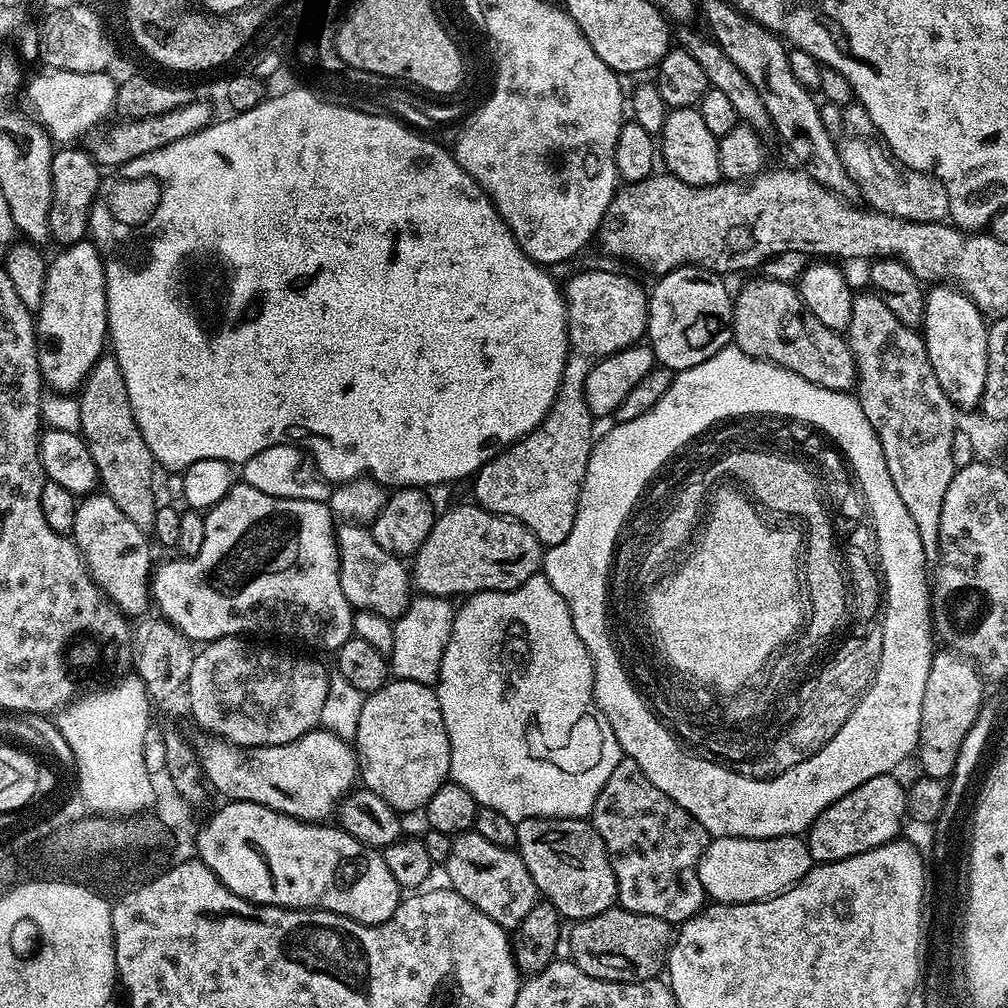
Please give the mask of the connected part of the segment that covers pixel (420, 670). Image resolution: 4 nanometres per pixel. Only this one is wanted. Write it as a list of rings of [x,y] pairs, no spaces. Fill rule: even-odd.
[[[418,594],[408,604],[403,615],[393,621],[394,650],[389,661],[391,673],[397,679],[429,686],[435,683],[440,676],[442,654],[453,633],[455,609],[455,605],[447,597]]]

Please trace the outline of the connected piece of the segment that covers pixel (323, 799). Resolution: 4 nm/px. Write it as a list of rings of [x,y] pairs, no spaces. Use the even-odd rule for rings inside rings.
[[[307,732],[302,738],[294,738],[294,742],[257,748],[241,748],[223,738],[209,741],[208,756],[201,755],[198,764],[203,779],[211,787],[213,784],[229,801],[261,804],[295,820],[327,821],[327,816],[337,811],[340,801],[353,791],[358,780],[355,747],[333,732]]]

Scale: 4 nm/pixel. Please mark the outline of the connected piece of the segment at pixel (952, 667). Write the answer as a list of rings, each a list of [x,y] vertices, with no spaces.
[[[940,650],[933,655],[930,674],[926,678],[926,690],[922,694],[920,742],[915,751],[915,755],[920,756],[919,771],[923,775],[943,782],[952,776],[963,740],[974,726],[986,699],[983,682],[975,664],[958,653]]]

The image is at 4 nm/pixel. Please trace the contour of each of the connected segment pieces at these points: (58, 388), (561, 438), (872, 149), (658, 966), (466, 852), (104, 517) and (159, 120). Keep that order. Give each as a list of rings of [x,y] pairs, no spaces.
[[[91,239],[79,240],[76,244],[61,247],[59,251],[56,257],[51,257],[47,265],[41,306],[34,316],[36,353],[43,383],[53,392],[72,394],[83,385],[88,372],[96,365],[106,348],[108,340],[106,274],[104,273],[104,259],[100,257],[100,252]]]
[[[582,272],[569,282],[568,288],[566,284],[563,293],[564,302],[568,306],[568,361],[564,367],[562,382],[560,383],[558,394],[556,395],[556,401],[552,404],[552,408],[546,414],[546,418],[535,430],[530,434],[526,434],[520,440],[516,441],[516,443],[511,444],[511,446],[504,449],[503,452],[499,452],[490,462],[486,462],[480,467],[479,472],[477,472],[474,477],[474,483],[476,483],[476,496],[474,496],[475,503],[479,504],[480,507],[485,508],[488,512],[495,512],[497,516],[507,516],[510,520],[517,520],[519,524],[525,524],[528,529],[540,539],[541,544],[545,546],[551,546],[558,542],[562,542],[566,538],[566,534],[570,534],[570,530],[574,526],[576,511],[580,505],[582,482],[586,478],[586,466],[590,462],[590,454],[592,453],[592,446],[594,443],[594,435],[592,436],[592,423],[594,423],[594,417],[591,410],[586,406],[586,394],[584,393],[586,378],[590,374],[590,370],[594,370],[594,366],[598,366],[598,362],[602,362],[610,354],[614,354],[618,350],[626,350],[632,344],[641,343],[641,341],[645,339],[648,330],[648,292],[638,281],[631,280],[630,277],[623,276],[620,272]]]
[[[853,102],[844,109],[844,135],[838,144],[842,166],[846,166],[846,174],[854,178],[867,207],[910,222],[939,224],[949,219],[944,183],[927,172],[907,168],[881,140],[878,126],[870,122],[870,114],[859,102]]]
[[[613,906],[602,910],[602,914],[594,914],[594,918],[586,918],[585,920],[577,920],[571,925],[572,933],[567,933],[566,936],[566,948],[568,948],[572,953],[570,953],[570,959],[573,964],[576,964],[585,972],[590,974],[594,978],[599,980],[615,980],[622,984],[633,984],[635,980],[650,980],[656,977],[659,977],[661,973],[665,971],[666,961],[668,959],[668,950],[674,939],[674,928],[673,925],[667,924],[662,918],[654,918],[653,916],[647,916],[646,914],[638,914],[637,912],[631,912],[625,908],[619,906]]]
[[[474,830],[462,832],[453,839],[450,846],[450,858],[446,858],[446,862],[442,865],[442,872],[448,875],[447,883],[452,891],[462,894],[462,898],[466,898],[466,902],[470,902],[475,908],[482,910],[482,914],[486,914],[494,922],[498,922],[498,926],[502,926],[505,930],[516,929],[522,922],[522,918],[526,918],[526,914],[530,914],[530,910],[538,903],[536,883],[534,878],[530,878],[530,870],[526,870],[519,852],[515,848],[494,846],[494,842],[482,838],[482,834],[478,834]]]
[[[89,494],[76,505],[74,530],[71,535],[80,549],[84,566],[92,576],[92,581],[103,590],[105,596],[125,616],[143,617],[149,611],[147,608],[150,608],[150,577],[154,571],[153,545],[145,529],[134,526],[134,522],[130,522],[130,518],[126,518],[126,514],[122,514],[122,510],[114,506],[110,497]]]
[[[192,98],[188,104],[174,110],[167,110],[164,114],[154,114],[153,117],[142,119],[121,119],[121,124],[100,126],[87,137],[86,150],[95,158],[101,169],[119,169],[121,164],[130,162],[142,154],[150,154],[162,146],[170,146],[170,142],[178,142],[178,138],[186,138],[198,130],[207,128],[213,123],[212,108],[204,100]]]

